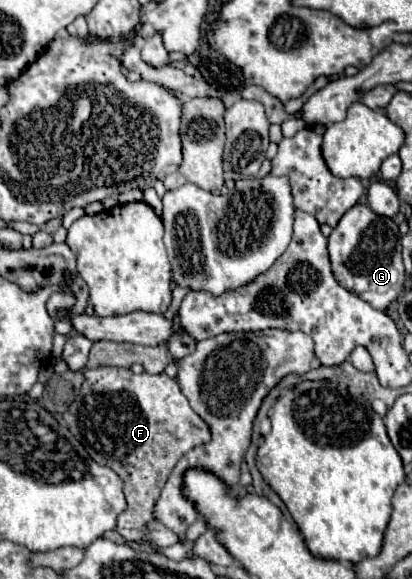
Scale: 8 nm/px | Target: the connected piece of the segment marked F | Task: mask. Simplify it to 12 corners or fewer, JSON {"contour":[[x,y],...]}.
{"contour":[[86,369],[68,429],[124,481],[144,527],[178,459],[212,433],[166,373]]}

